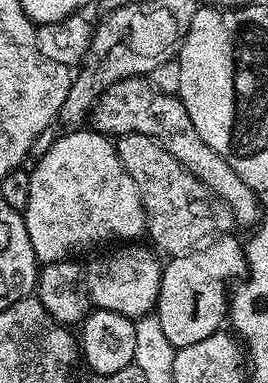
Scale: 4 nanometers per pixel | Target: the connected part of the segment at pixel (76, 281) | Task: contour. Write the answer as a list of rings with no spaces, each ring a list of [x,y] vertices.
[[[127,242],[116,247],[119,249],[112,256],[92,255],[90,258],[72,258],[56,264],[42,265],[37,281],[37,299],[43,303],[45,310],[49,310],[51,317],[64,326],[78,325],[87,317],[88,312],[96,308],[113,310],[117,314],[132,318],[143,317],[158,305],[159,287],[163,277],[163,264],[161,260],[158,260],[160,257],[146,243],[144,244],[143,242]]]

